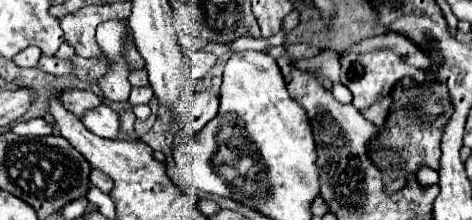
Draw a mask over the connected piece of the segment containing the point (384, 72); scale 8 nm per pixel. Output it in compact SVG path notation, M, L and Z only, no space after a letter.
M379 49L375 53L347 53L347 57L341 57L341 83L353 93L353 105L357 107L357 111L389 95L393 85L405 75L411 75L419 85L423 85L427 77L423 69L415 69L407 65L403 57L399 57L399 53L391 53L389 49Z

